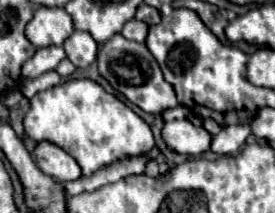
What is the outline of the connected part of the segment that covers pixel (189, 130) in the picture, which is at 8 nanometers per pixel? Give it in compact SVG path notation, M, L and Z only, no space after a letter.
M188 119L166 123L162 129L162 137L176 153L194 155L194 157L208 151L212 141L212 135L204 127L192 125Z

